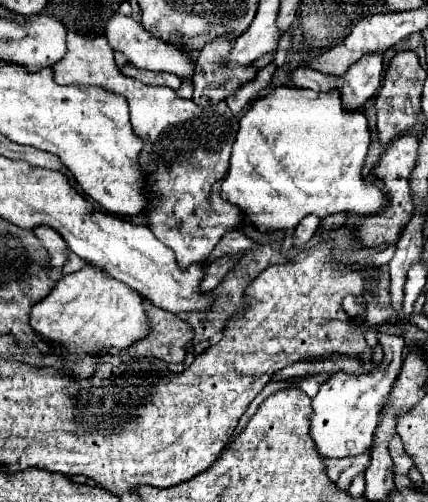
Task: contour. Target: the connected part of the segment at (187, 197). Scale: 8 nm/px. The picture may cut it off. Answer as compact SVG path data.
M72 29L68 31L68 53L54 65L54 77L62 85L100 87L128 99L134 131L144 141L138 165L148 185L148 207L144 209L148 227L166 247L174 249L182 269L194 263L204 265L222 235L230 229L238 229L244 221L242 209L220 197L234 133L238 131L238 119L228 109L226 101L200 107L194 101L180 99L168 87L144 85L142 81L126 77L116 67L114 49L104 35L86 39Z

